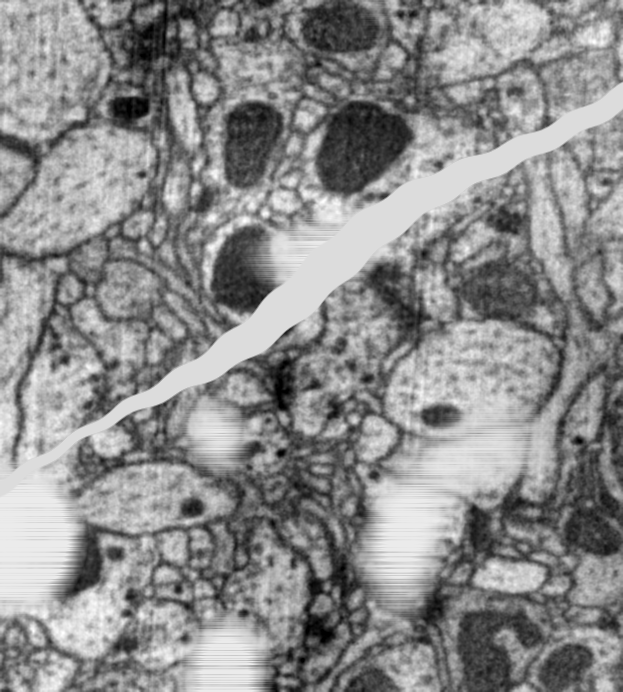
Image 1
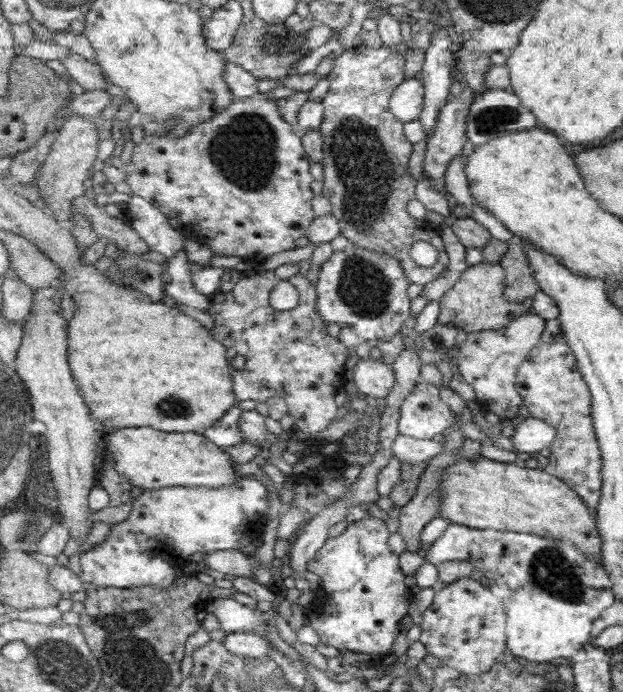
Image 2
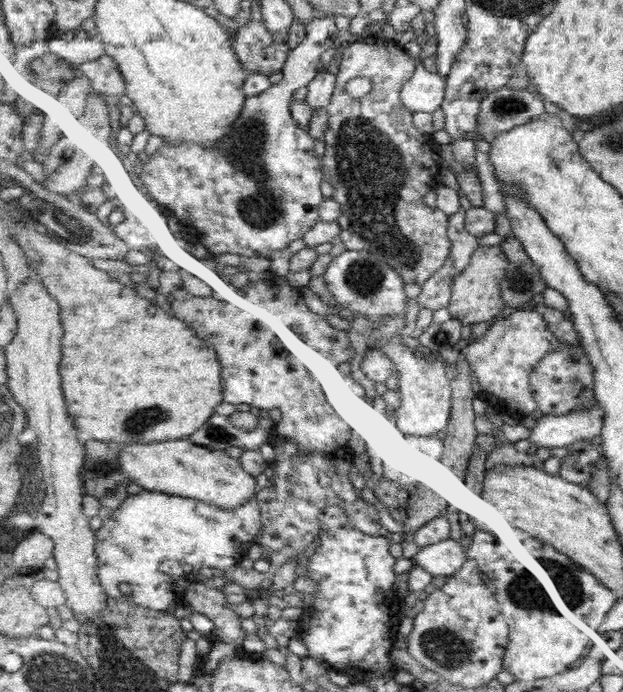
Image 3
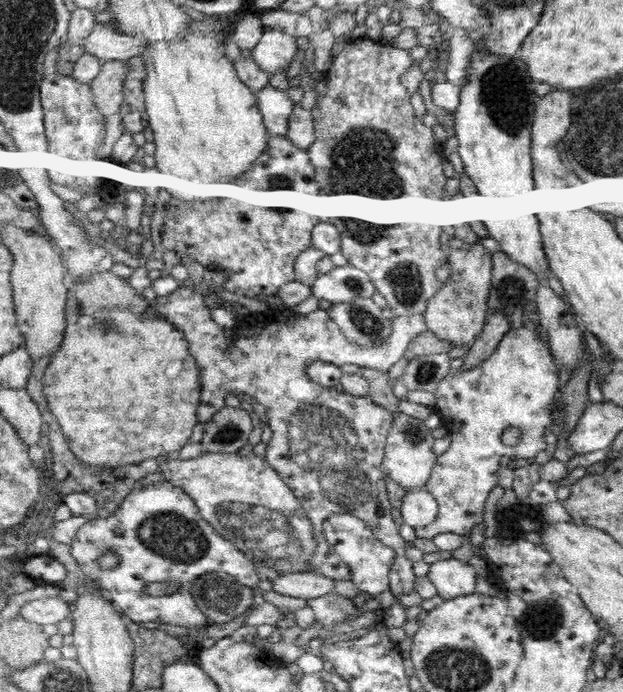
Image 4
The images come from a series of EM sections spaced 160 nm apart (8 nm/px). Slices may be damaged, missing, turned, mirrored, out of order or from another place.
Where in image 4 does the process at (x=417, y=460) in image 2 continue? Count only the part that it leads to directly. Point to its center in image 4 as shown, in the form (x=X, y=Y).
(x=420, y=508)

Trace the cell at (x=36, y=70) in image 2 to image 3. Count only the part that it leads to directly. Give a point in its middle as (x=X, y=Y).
(x=53, y=73)

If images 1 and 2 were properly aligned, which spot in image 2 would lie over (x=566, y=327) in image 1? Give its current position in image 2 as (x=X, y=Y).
(x=64, y=313)

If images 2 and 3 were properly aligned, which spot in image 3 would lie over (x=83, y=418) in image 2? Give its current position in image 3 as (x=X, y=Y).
(x=73, y=428)

